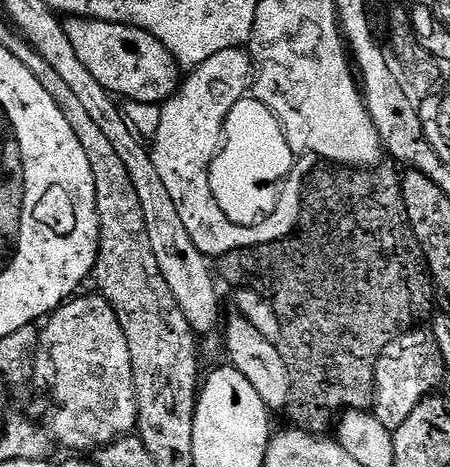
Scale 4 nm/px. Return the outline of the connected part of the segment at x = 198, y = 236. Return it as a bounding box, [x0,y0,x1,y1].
[153,47,256,257]

